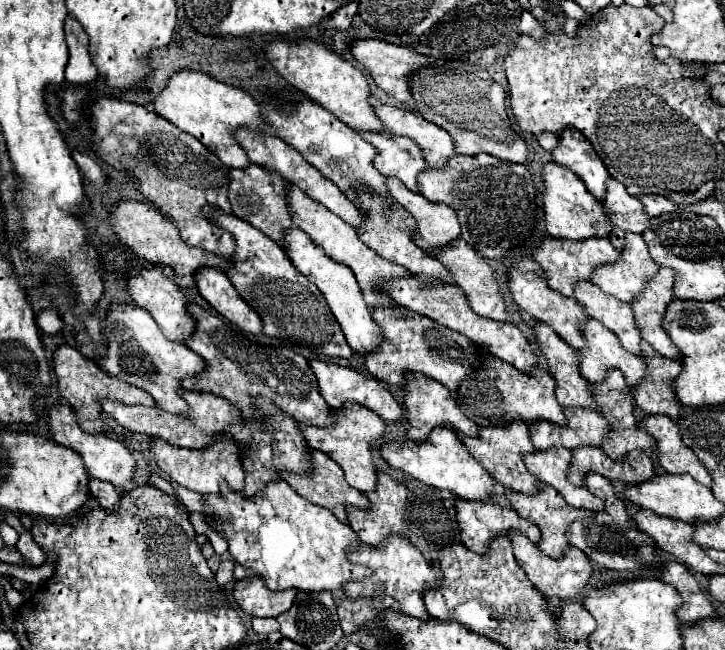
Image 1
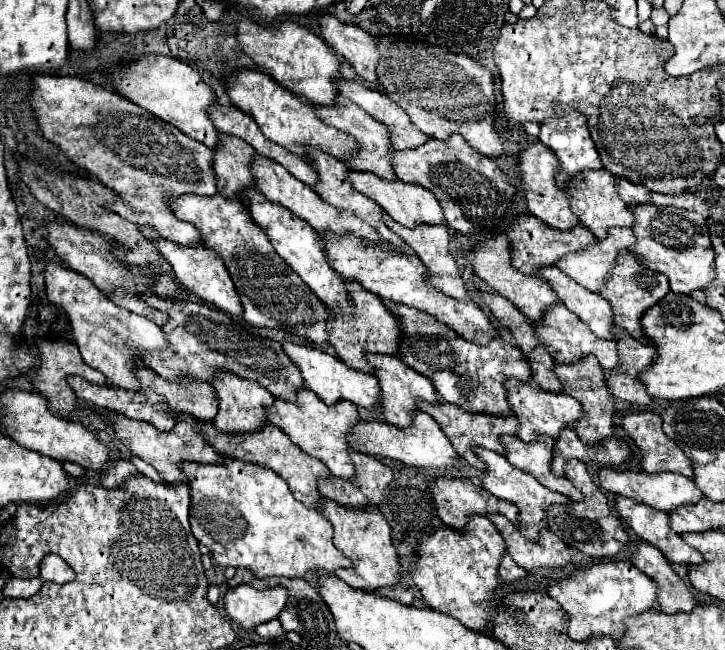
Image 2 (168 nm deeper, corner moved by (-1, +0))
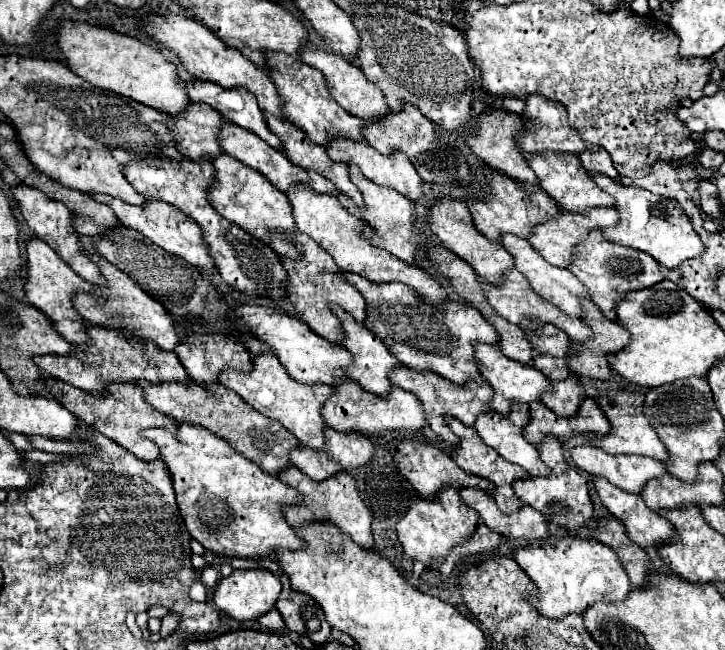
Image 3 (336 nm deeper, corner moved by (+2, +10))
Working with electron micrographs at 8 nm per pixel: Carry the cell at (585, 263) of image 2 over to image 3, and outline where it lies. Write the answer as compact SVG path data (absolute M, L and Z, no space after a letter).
M606 206L586 208L584 212L578 212L578 214L562 210L554 218L536 224L532 228L532 234L530 234L528 242L550 264L560 266L560 268L568 268L570 260L574 258L574 248L578 246L578 242L582 240L582 236L586 236L586 232L590 232L590 228L604 228L604 226L612 226L616 222L618 222L618 212L614 208L606 208Z

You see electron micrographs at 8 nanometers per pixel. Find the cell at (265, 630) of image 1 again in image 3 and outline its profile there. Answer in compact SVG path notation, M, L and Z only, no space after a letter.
M272 608L272 610L266 612L264 616L260 616L258 622L260 622L264 628L268 628L270 632L276 632L276 630L282 630L282 628L284 628L284 620L282 620L282 616L280 616L280 612L278 612L276 608Z

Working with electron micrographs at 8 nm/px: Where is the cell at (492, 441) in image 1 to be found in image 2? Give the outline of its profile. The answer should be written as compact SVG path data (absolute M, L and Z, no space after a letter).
M441 402L441 406L421 406L421 412L427 412L431 418L437 420L437 424L441 424L443 432L449 436L449 440L451 440L453 448L457 450L457 454L463 460L467 460L473 468L477 468L479 472L485 472L487 468L469 444L493 450L497 454L505 454L505 446L501 444L501 436L517 436L519 426L521 426L515 416L513 418L489 418L489 414L469 414L469 412L465 412L465 410L461 410L453 404L447 404L447 402Z

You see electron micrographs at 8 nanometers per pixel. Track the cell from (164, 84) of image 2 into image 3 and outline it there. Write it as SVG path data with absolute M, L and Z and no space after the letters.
M64 20L64 24L58 28L58 46L66 60L66 66L96 88L112 90L174 116L178 112L184 112L190 102L184 84L180 84L176 78L176 66L170 64L160 52L136 38L122 36L100 26L90 26L86 22Z

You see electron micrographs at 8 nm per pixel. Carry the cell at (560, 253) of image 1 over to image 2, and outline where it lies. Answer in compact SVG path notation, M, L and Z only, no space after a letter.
M523 214L515 220L513 228L507 230L507 236L509 236L511 248L513 248L513 266L517 270L521 270L523 274L529 274L529 276L537 276L541 268L555 266L569 252L579 252L579 250L585 250L585 248L597 244L597 238L585 226L579 226L579 228L575 226L573 230L559 232L559 230L543 224L539 218L527 216L527 214Z

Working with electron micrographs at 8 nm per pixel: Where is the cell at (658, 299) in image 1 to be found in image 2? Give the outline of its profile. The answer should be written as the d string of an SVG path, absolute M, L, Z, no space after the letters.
M623 250L623 254L617 258L617 266L613 268L613 276L605 284L605 290L601 290L601 296L605 300L609 300L609 304L613 306L613 312L617 314L617 326L625 328L633 338L643 340L645 344L653 344L653 342L649 342L649 338L645 336L645 330L641 326L641 318L649 308L653 308L667 294L669 294L667 278L663 274L643 266L639 262L639 258L635 254L631 254L629 250Z

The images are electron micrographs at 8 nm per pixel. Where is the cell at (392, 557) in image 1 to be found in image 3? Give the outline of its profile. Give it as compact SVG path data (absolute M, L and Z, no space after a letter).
M290 464L288 468L284 468L280 472L278 478L284 484L298 490L298 494L302 496L302 502L298 506L284 506L284 518L292 528L302 528L302 524L308 524L308 522L332 522L362 548L368 548L368 550L374 548L374 540L372 540L372 532L370 532L372 512L362 502L358 490L356 490L356 484L348 472L338 472L336 476L316 482L316 480L308 478L304 472L298 472L298 468L294 464Z

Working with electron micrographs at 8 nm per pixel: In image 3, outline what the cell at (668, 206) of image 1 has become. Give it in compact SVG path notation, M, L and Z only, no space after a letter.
M588 144L586 146L586 152L578 154L582 166L588 170L588 172L598 172L598 174L604 174L612 180L618 180L620 174L616 172L616 168L612 166L612 160L608 156L608 152L602 148L602 146L594 146L594 144Z

